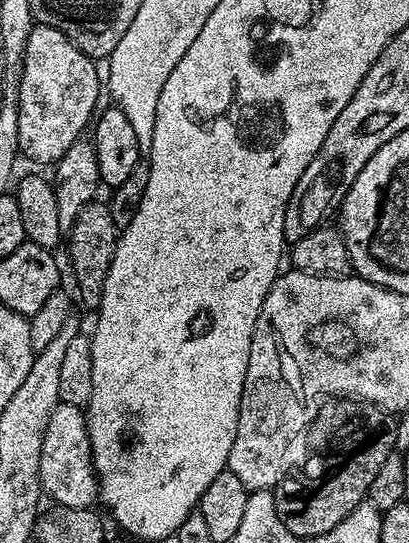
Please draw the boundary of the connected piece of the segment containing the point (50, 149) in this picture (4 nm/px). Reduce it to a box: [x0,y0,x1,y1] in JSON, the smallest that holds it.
[17,23,103,166]

